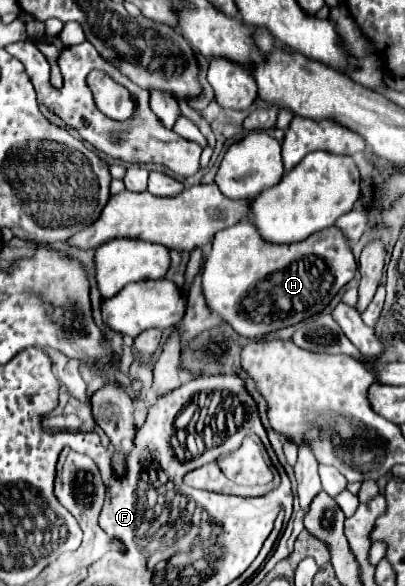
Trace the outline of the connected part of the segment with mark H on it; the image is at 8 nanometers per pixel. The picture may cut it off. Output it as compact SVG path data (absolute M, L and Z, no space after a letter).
M240 221L214 235L212 249L204 259L202 293L208 309L232 325L238 335L264 339L268 333L324 311L354 273L356 259L336 227L314 233L306 241L276 245L258 237L250 221Z

